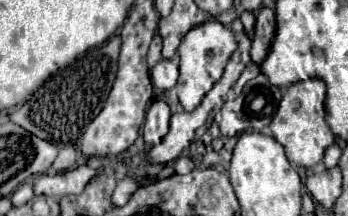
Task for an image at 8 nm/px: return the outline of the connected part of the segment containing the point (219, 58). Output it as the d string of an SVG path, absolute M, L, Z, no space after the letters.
M208 20L200 26L194 26L182 38L182 44L178 50L178 54L180 54L180 78L178 78L176 90L178 90L180 104L184 106L186 112L192 112L200 106L206 92L214 86L216 80L220 80L224 66L230 60L230 56L236 52L236 48L238 48L238 42L234 38L232 30L228 26L222 26L216 20Z

